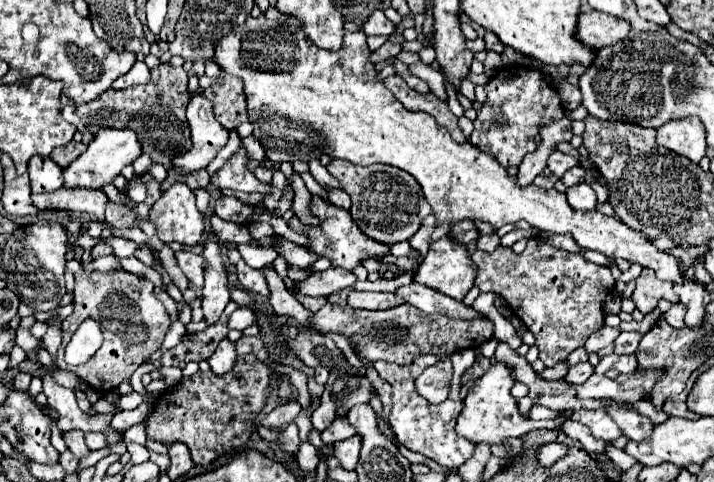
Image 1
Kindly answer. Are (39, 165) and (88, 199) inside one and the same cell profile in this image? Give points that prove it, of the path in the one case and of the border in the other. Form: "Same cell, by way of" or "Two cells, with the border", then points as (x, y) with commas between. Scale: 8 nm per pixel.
Two cells, with the border (31, 193), (48, 193), (53, 192), (54, 190), (59, 190), (63, 187)

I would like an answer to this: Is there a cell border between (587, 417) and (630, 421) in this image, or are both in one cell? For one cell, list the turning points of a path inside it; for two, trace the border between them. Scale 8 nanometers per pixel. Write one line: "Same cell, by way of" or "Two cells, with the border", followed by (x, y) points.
Two cells, with the border (603, 407), (605, 411), (610, 415), (610, 418), (613, 418), (614, 422), (618, 424), (620, 430), (622, 430), (622, 435)

